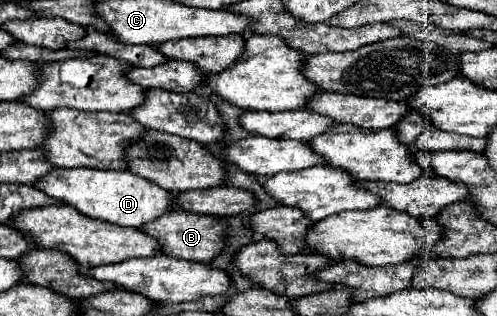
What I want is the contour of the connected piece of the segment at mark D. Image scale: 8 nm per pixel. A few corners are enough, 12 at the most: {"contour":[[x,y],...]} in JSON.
{"contour":[[52,168],[34,188],[88,218],[138,228],[174,206],[124,170]]}

